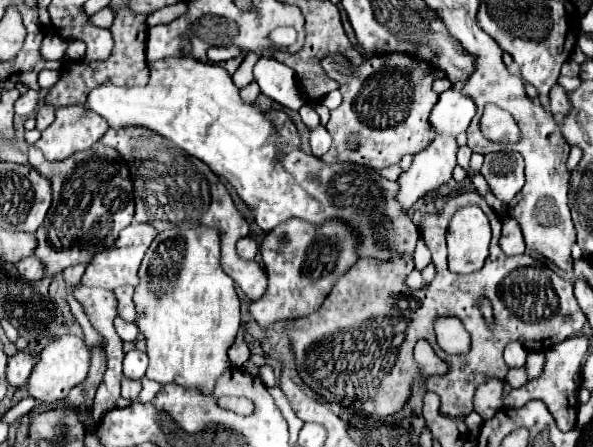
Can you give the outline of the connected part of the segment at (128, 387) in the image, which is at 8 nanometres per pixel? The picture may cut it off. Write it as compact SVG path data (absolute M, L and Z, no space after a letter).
M123 377L121 379L121 397L123 399L137 399L139 397L139 391L141 391L141 381L137 379L127 379Z

